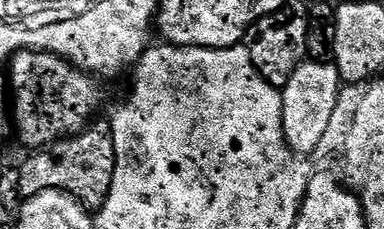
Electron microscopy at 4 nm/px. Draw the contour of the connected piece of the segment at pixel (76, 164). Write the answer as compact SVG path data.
M107 121L99 122L89 125L79 134L73 134L71 138L62 138L51 146L29 153L32 155L21 164L20 175L16 178L19 197L33 198L38 196L38 192L61 190L77 198L89 212L100 210L110 196L116 157L112 127Z

